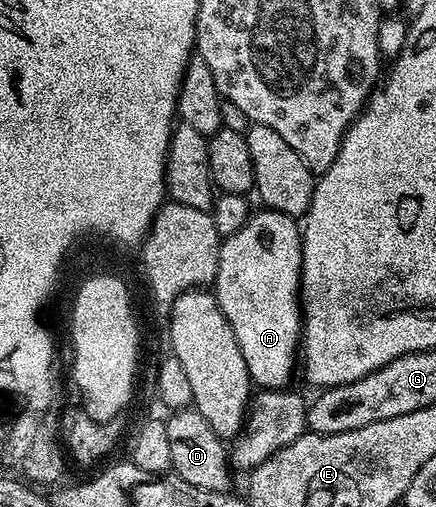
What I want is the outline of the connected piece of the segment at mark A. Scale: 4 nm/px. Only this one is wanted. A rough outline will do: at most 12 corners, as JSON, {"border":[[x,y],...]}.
{"border":[[264,207],[220,242],[216,302],[253,386],[298,369],[302,229]]}

